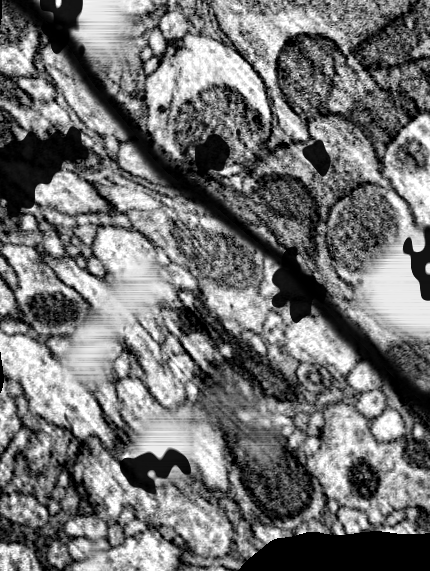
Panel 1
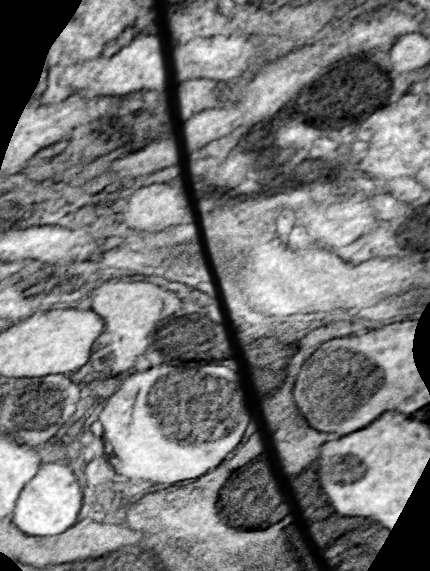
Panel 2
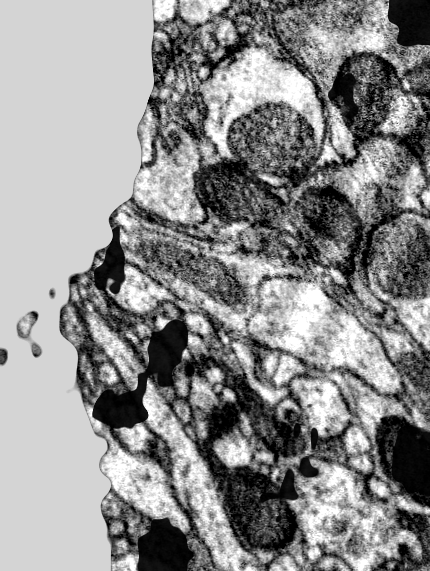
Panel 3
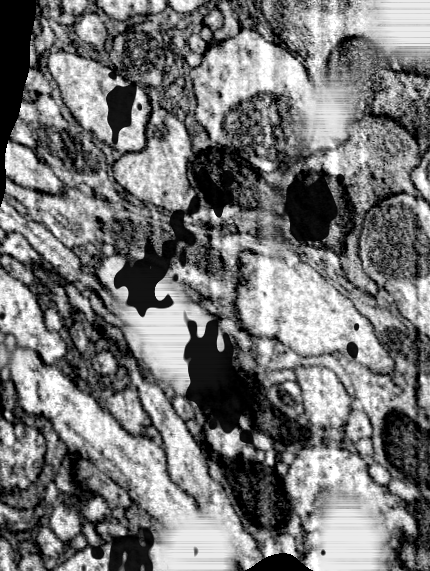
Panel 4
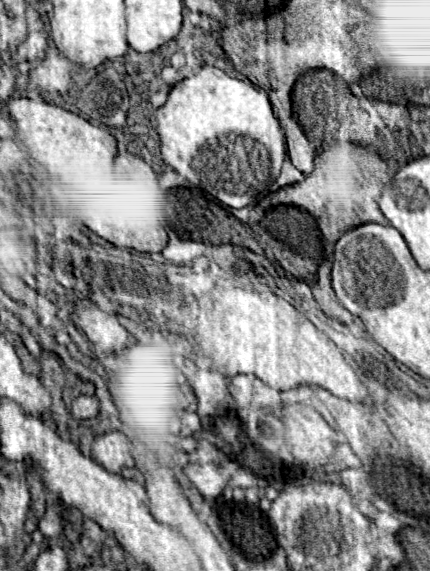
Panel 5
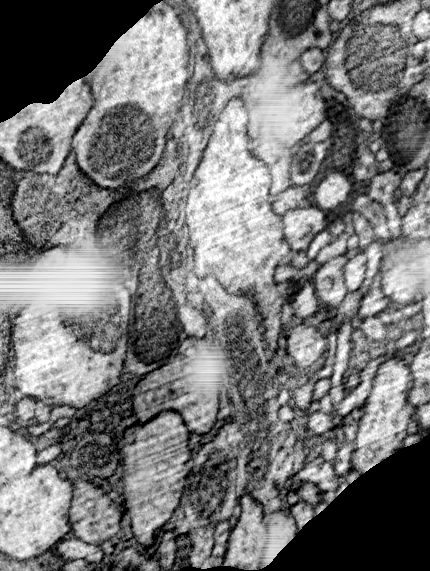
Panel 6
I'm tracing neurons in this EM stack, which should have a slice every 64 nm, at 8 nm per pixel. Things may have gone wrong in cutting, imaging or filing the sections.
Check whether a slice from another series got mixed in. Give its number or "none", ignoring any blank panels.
none

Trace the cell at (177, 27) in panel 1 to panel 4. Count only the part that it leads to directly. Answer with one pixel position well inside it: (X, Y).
(215, 20)

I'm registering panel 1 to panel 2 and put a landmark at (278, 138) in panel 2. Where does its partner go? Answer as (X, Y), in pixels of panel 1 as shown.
(233, 406)

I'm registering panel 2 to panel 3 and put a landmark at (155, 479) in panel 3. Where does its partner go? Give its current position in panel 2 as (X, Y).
(236, 70)

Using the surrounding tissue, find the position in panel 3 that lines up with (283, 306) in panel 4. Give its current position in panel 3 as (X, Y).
(288, 322)

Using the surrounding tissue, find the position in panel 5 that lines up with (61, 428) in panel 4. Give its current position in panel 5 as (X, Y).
(43, 473)

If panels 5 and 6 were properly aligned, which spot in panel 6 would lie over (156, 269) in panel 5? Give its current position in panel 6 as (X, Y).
(220, 333)

